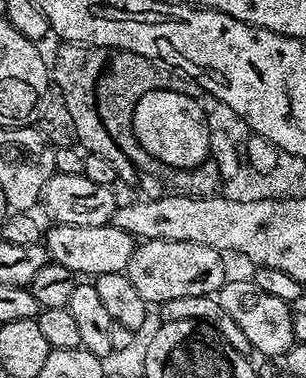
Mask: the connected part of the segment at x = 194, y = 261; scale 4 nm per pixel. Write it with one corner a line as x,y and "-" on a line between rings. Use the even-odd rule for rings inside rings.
143,241
135,245
125,274
147,304
161,304
180,296
214,296
228,280
223,251
195,242

